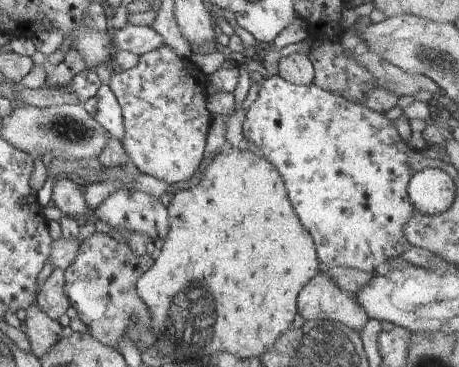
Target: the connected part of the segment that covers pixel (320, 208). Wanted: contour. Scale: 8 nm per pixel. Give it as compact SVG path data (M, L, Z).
M271 76L260 85L257 99L246 111L246 118L242 124L242 132L247 141L250 141L263 155L277 168L281 174L288 193L288 198L294 207L302 226L312 235L316 245L316 254L323 267L337 266L340 268L357 268L364 272L377 273L381 265L387 264L389 259L405 253L413 247L404 234L404 225L417 213L408 194L409 181L415 173L410 166L409 147L399 136L394 120L387 118L384 113L370 110L368 106L351 102L338 93L325 91L313 82L308 86L296 86L285 81L281 76Z

